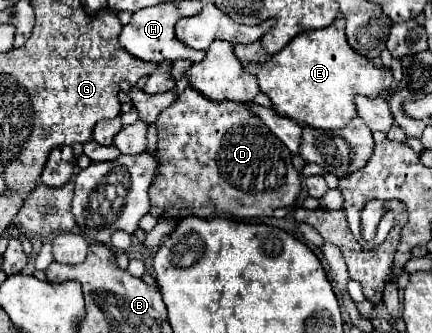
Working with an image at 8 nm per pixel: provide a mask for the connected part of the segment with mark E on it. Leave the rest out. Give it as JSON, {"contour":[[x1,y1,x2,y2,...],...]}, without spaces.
{"contour":[[336,17,332,25,316,31,304,31,294,37,282,51,268,57,266,63,248,63,248,73,258,77,260,91,266,93,276,113,290,115,300,125,316,129,342,129,348,121,358,115,354,97,380,97,382,91,390,89,392,71,376,67,366,57,358,55,346,39,344,17]]}

